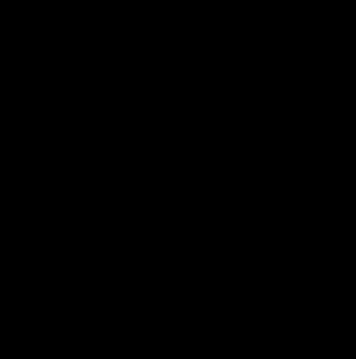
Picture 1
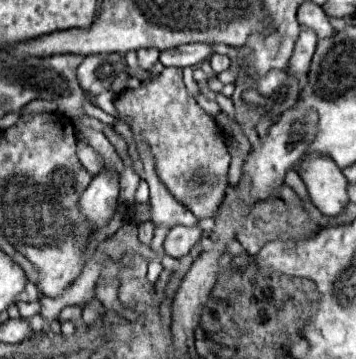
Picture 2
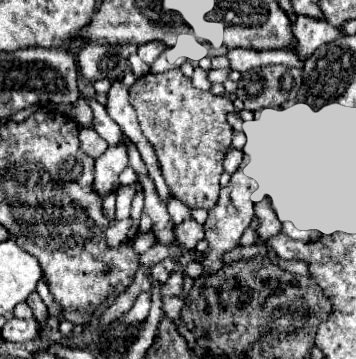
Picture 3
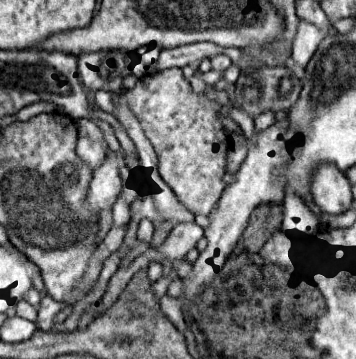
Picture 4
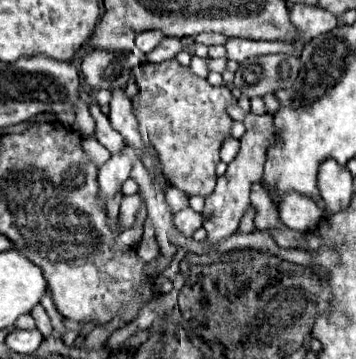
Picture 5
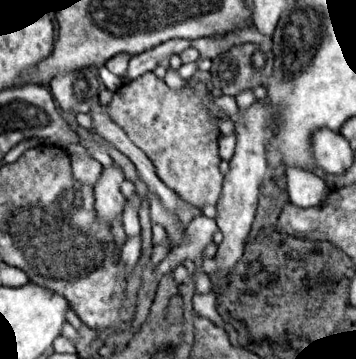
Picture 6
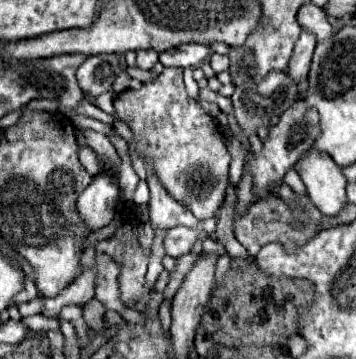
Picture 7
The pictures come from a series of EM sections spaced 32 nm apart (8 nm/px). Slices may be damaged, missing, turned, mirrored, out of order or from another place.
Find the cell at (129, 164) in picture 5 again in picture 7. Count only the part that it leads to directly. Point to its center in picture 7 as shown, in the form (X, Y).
(96, 206)

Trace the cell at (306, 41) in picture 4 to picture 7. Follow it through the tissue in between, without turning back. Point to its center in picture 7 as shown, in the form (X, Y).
(300, 62)

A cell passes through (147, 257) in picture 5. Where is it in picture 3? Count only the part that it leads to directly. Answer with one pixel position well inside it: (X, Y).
(143, 241)

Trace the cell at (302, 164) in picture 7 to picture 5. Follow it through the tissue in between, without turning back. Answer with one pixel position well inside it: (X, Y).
(336, 185)

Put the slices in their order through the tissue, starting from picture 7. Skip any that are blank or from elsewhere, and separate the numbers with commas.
7, 2, 4, 6, 3, 5

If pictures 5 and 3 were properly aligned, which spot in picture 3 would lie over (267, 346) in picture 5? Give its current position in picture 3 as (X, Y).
(270, 357)

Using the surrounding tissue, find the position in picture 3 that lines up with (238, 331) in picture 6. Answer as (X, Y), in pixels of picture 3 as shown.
(198, 341)

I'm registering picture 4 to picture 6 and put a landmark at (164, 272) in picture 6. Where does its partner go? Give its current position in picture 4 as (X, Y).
(141, 265)

